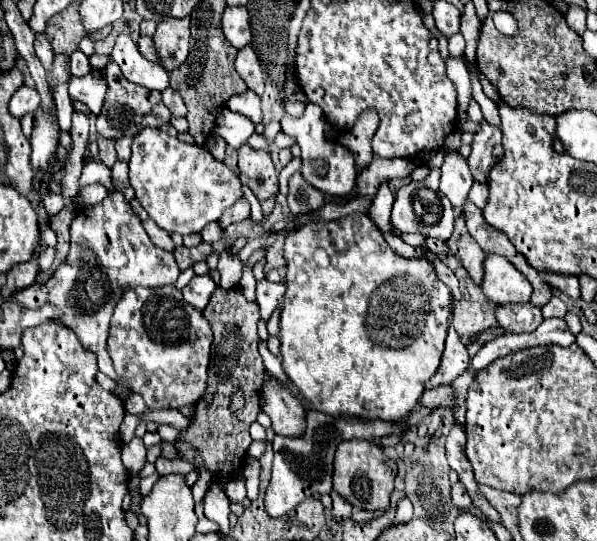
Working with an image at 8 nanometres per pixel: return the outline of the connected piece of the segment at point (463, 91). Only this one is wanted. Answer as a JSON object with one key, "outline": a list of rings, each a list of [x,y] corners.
{"outline":[[[449,56],[445,60],[447,64],[447,76],[449,80],[455,84],[457,88],[457,100],[459,100],[459,120],[465,120],[467,114],[467,102],[471,98],[471,80],[469,80],[469,72],[467,72],[467,66],[461,58],[453,58]]]}

